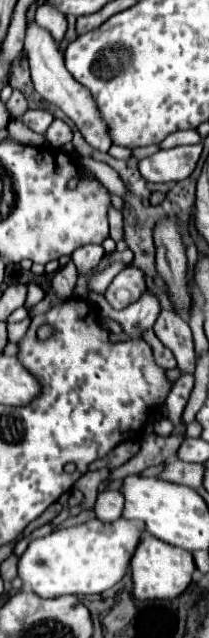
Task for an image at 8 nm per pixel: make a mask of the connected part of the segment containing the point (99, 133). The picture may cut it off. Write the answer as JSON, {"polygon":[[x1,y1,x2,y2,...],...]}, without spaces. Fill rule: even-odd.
{"polygon":[[29,21,27,29,25,29,25,55,27,55,29,67,31,67,31,80,33,85,35,85,35,91,43,99,47,99,49,103,59,105,63,109,63,113,77,125,77,129,81,131,81,135,85,137,85,141,93,149,107,153,109,147,113,145,113,141,109,137,109,125,99,115,99,109,97,109,89,89,79,85,71,77,71,73,65,69,63,53,59,51,59,47,57,47,55,39,51,37,51,33,47,29,43,29,41,25,37,25,35,21]]}

